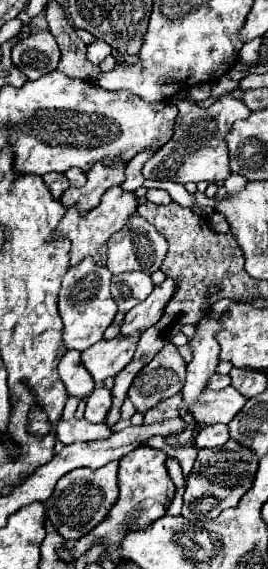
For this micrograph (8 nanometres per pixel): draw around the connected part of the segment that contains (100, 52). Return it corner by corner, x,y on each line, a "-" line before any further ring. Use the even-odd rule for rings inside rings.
96,40
94,44
88,46
88,60
92,64
100,64
110,52
112,52
112,48
104,40

